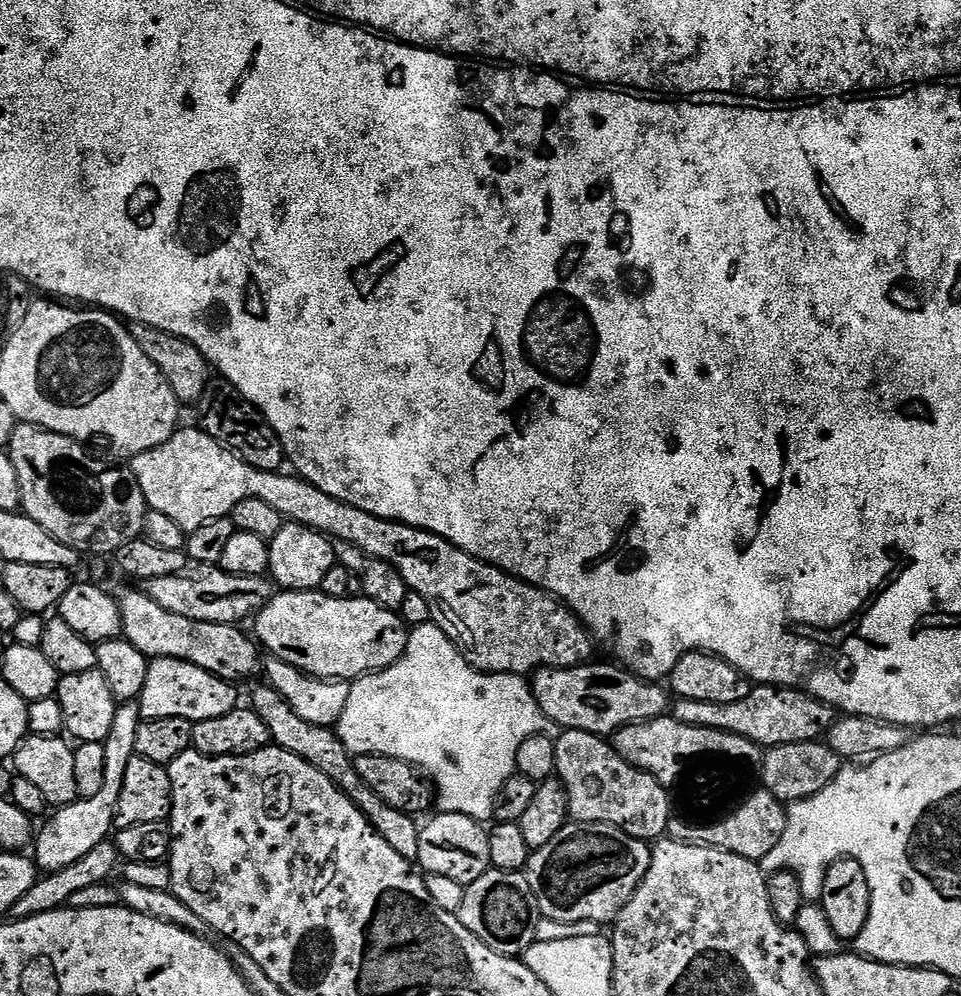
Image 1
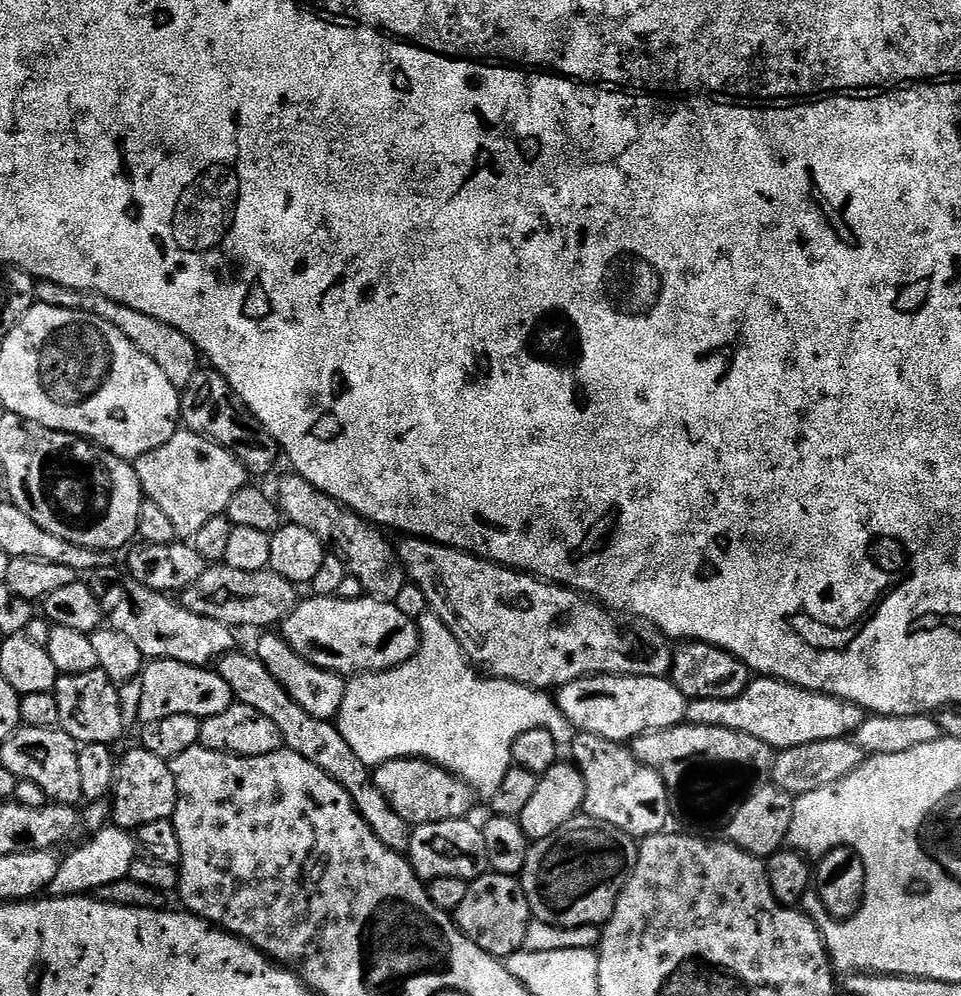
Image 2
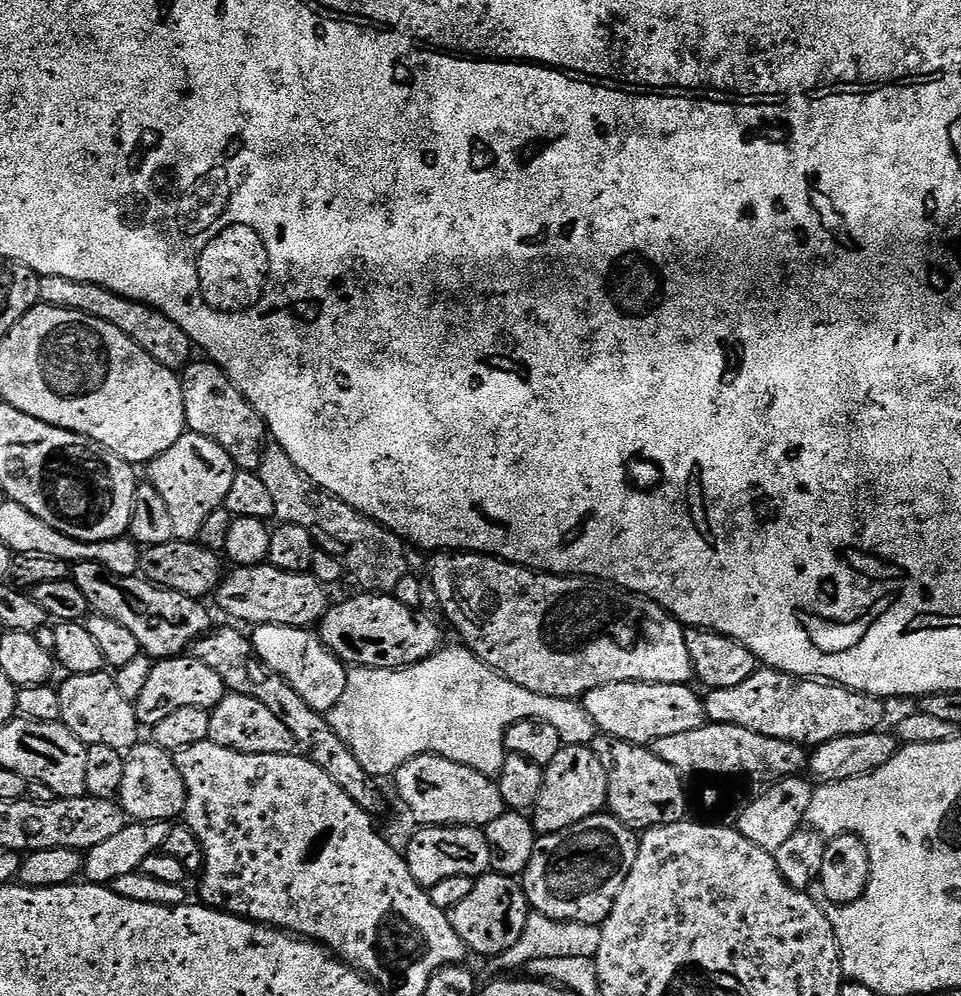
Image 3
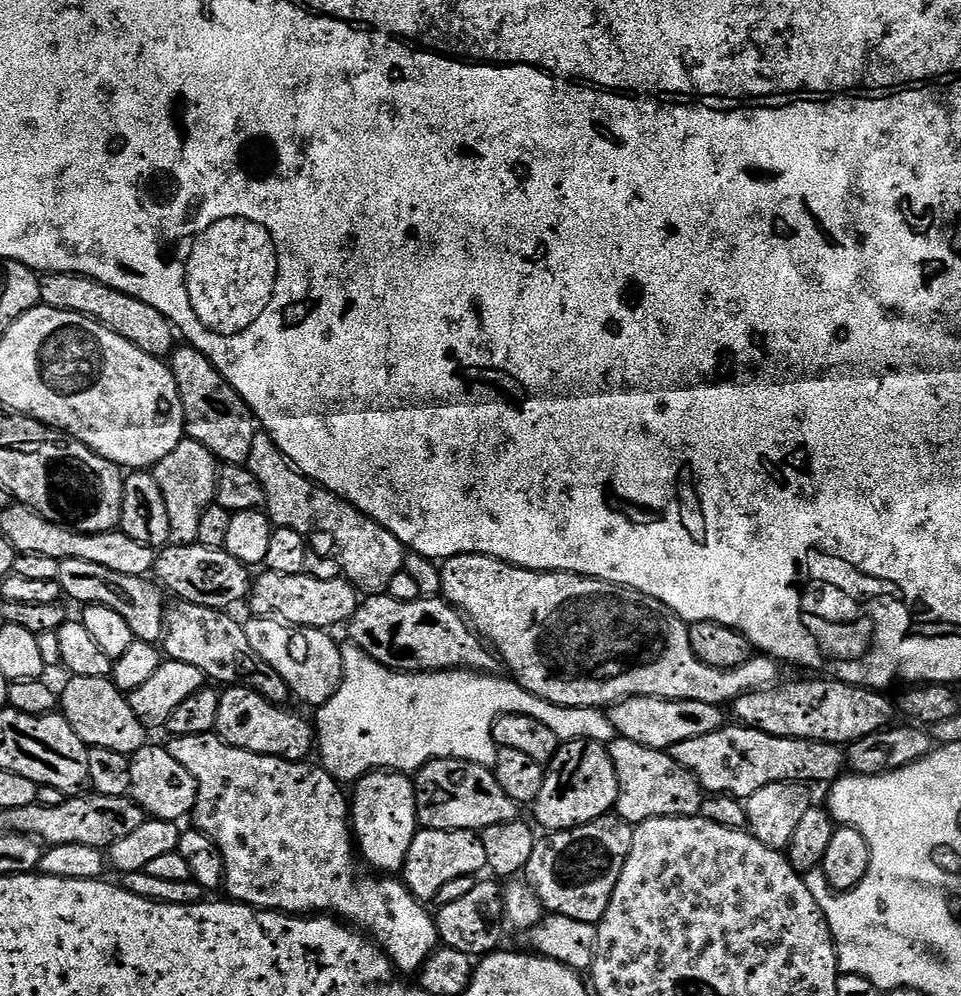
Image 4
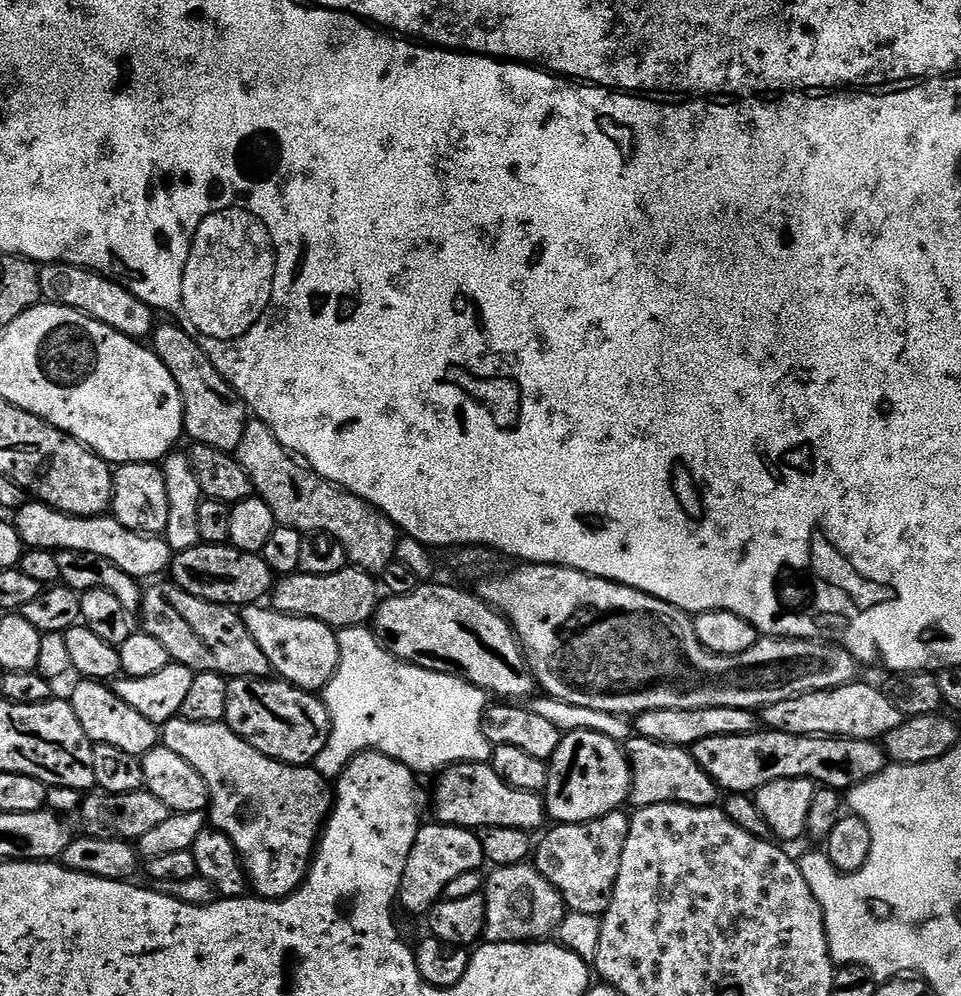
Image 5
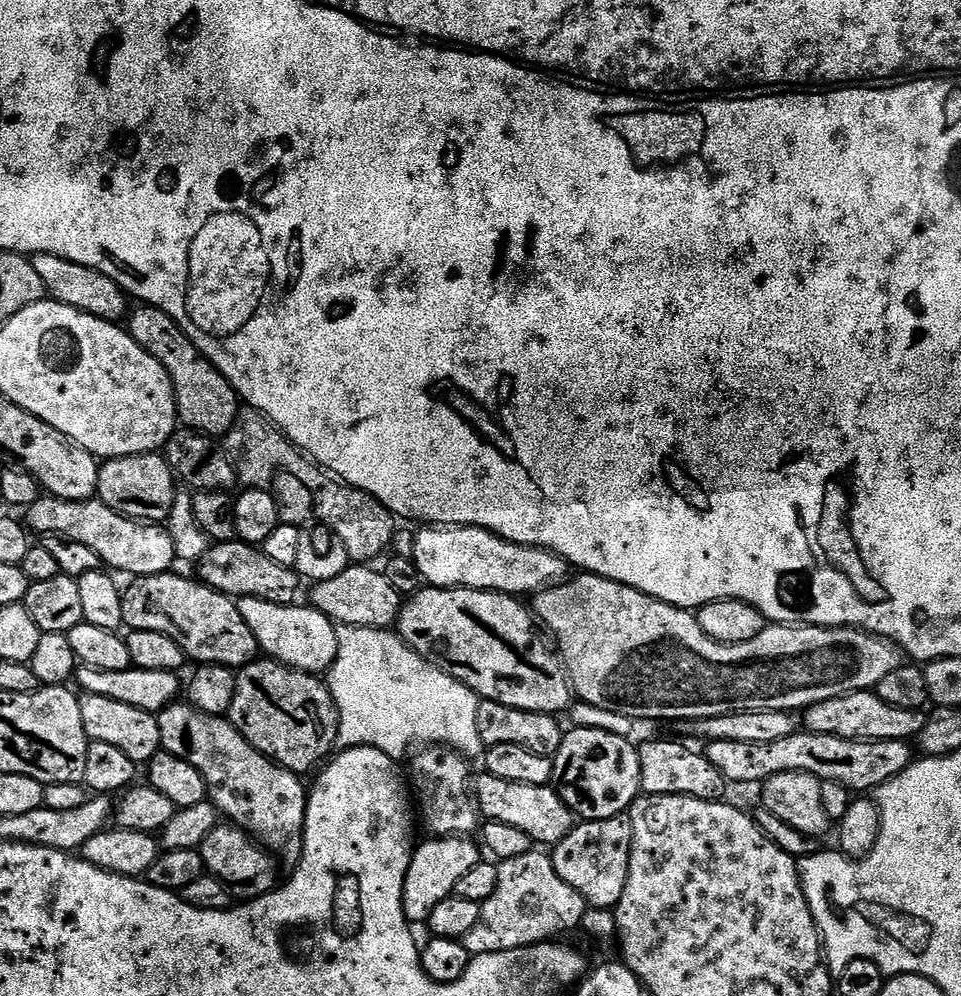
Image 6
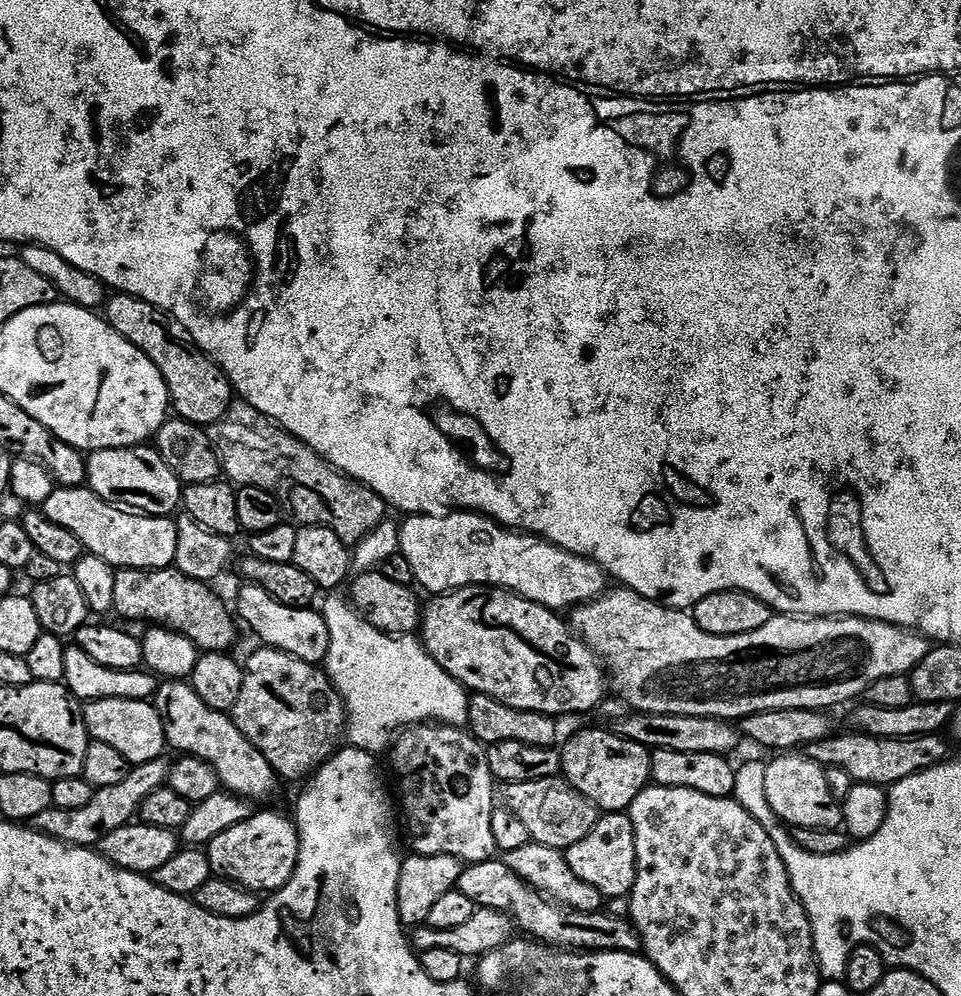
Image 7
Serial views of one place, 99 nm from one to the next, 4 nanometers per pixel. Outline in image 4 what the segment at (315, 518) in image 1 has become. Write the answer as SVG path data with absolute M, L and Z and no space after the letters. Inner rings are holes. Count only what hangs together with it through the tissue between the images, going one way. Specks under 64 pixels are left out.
M187 438L180 441L162 462L154 465L154 475L166 502L166 514L170 514L170 534L173 544L195 544L198 538L198 521L202 510L206 510L216 499L216 477L218 461L214 453L202 442ZM462 554L452 556L443 561L440 568L440 588L443 599L447 600L453 608L459 610L466 617L469 624L480 633L481 637L494 649L497 657L509 668L511 679L521 684L527 692L542 698L546 702L554 702L563 708L599 708L607 709L620 700L631 696L658 696L667 700L689 700L690 702L710 702L711 704L727 705L736 700L742 693L753 692L756 688L771 688L777 683L777 661L771 656L763 654L753 655L737 668L715 668L704 660L698 658L694 646L690 646L689 625L677 612L672 612L658 598L642 594L633 588L627 588L621 584L611 584L605 580L596 580L592 576L580 576L576 572L532 572L528 568L519 568L516 564L507 564L493 556L480 556L474 554Z

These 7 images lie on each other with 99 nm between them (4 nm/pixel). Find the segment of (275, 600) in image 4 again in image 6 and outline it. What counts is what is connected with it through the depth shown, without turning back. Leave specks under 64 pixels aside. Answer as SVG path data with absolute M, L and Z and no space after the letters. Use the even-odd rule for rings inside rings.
M352 564L338 578L315 581L310 588L310 604L326 614L337 625L349 624L359 628L391 629L400 618L402 597L390 582L386 582L383 571L363 564Z

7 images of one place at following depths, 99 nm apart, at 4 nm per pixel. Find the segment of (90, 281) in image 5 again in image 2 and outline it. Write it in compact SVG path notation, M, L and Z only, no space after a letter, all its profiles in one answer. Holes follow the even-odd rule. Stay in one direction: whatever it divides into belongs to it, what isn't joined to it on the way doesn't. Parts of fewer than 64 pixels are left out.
M40 280L36 285L36 299L46 306L58 306L75 312L85 312L94 318L102 318L102 322L110 322L110 326L118 326L146 358L158 362L158 367L174 382L178 389L184 389L188 383L196 377L202 368L202 357L200 352L182 334L182 330L174 330L174 326L166 326L166 322L158 322L158 318L150 318L150 314L142 314L142 310L130 310L130 306L122 306L122 302L114 302L114 298L106 298L97 292L79 292L73 288L67 288L61 284L55 284L49 280Z

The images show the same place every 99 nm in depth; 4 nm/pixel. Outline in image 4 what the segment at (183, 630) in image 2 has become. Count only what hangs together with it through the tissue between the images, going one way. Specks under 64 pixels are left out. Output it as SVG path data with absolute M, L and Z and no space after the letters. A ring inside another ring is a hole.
M86 558L61 560L58 580L64 596L77 600L77 605L101 604L122 614L136 639L156 644L163 637L166 599L164 600L165 593L159 583L142 576L118 574L118 570L110 570L110 566L98 566L98 562L86 562Z

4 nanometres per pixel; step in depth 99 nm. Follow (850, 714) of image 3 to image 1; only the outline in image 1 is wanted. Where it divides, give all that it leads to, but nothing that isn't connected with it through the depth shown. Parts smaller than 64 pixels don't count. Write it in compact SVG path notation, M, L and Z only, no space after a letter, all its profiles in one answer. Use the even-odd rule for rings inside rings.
M771 686L753 687L752 692L746 694L746 698L742 698L742 702L729 704L677 699L671 705L670 715L678 722L686 722L686 726L702 726L738 734L764 750L794 742L820 740L832 727L834 719L833 709L823 704L818 698L809 696L798 688Z

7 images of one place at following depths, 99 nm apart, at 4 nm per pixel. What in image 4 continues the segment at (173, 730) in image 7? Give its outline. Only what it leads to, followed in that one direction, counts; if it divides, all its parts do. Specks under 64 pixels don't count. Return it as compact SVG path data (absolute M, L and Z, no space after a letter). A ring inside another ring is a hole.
M207 732L206 734L190 734L189 736L174 736L167 741L166 747L190 774L194 774L196 779L196 804L192 808L191 819L195 827L214 841L218 850L222 854L224 863L224 886L229 901L238 904L248 904L257 910L265 912L287 912L289 914L331 914L349 925L355 926L359 931L367 934L375 940L384 952L387 953L389 960L392 961L393 968L397 973L404 972L419 973L424 963L431 958L432 953L437 950L440 944L440 936L436 932L436 922L433 913L427 912L425 905L418 897L408 889L408 885L403 879L397 878L392 874L369 874L367 871L360 872L362 869L361 861L358 859L358 849L354 843L354 829L350 819L350 800L346 795L345 789L337 782L327 770L316 762L301 762L299 760L283 760L277 756L263 756L254 754L250 750L242 750L227 744L221 736Z

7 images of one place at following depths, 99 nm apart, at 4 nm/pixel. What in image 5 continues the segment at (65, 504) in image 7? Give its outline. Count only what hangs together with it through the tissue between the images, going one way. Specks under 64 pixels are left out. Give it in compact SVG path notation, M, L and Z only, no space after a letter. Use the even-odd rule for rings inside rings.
M29 502L22 505L14 513L14 523L25 549L41 548L54 553L85 552L86 554L94 554L98 558L106 558L106 562L114 562L114 566L118 566L118 570L122 570L133 578L156 576L159 572L167 573L174 555L172 547L160 536L149 536L143 532L130 530L108 514L102 516L67 516L65 512L60 512L57 508L51 508L48 504Z

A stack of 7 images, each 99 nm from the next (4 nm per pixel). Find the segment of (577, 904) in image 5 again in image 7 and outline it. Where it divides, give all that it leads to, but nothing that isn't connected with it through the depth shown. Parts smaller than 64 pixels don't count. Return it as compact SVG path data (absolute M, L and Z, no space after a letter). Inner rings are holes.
M627 811L609 812L601 815L600 821L582 838L582 842L574 842L574 846L563 849L566 862L570 862L570 870L582 882L594 886L604 897L627 897L636 881L636 863L638 850L636 849L636 835L634 822L629 818Z

